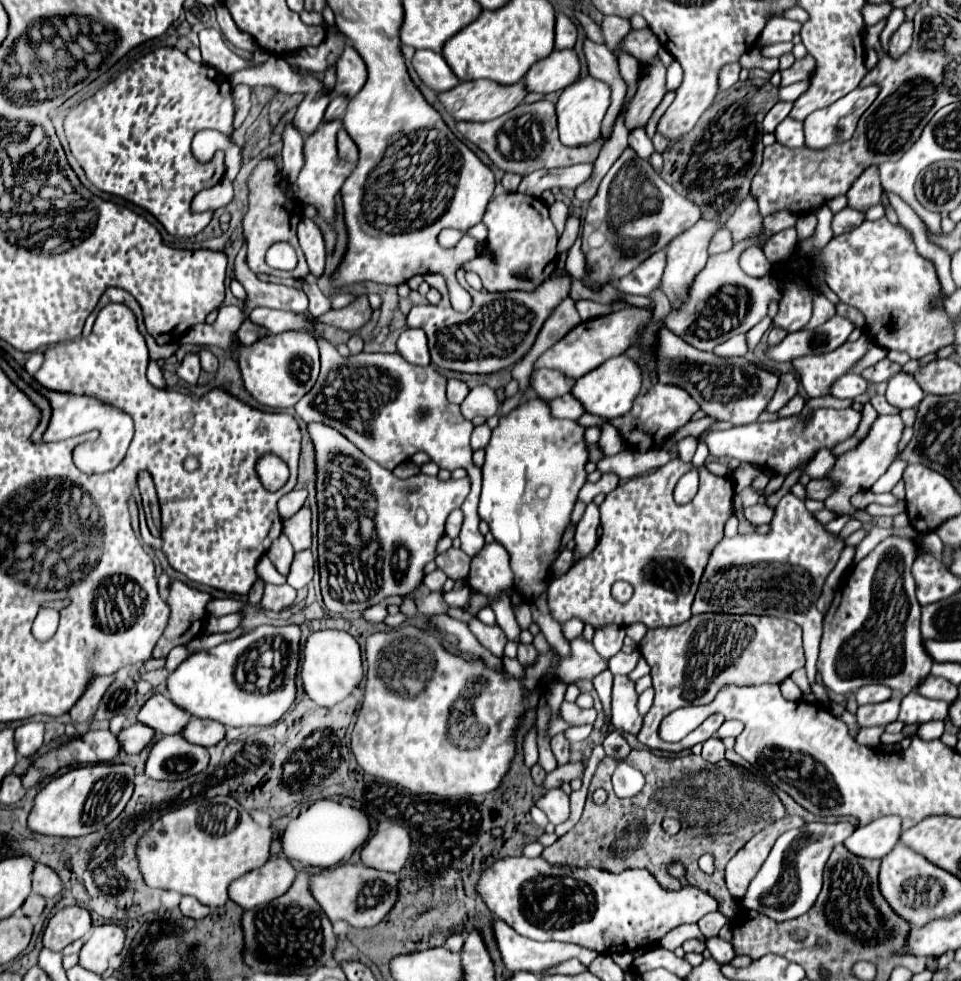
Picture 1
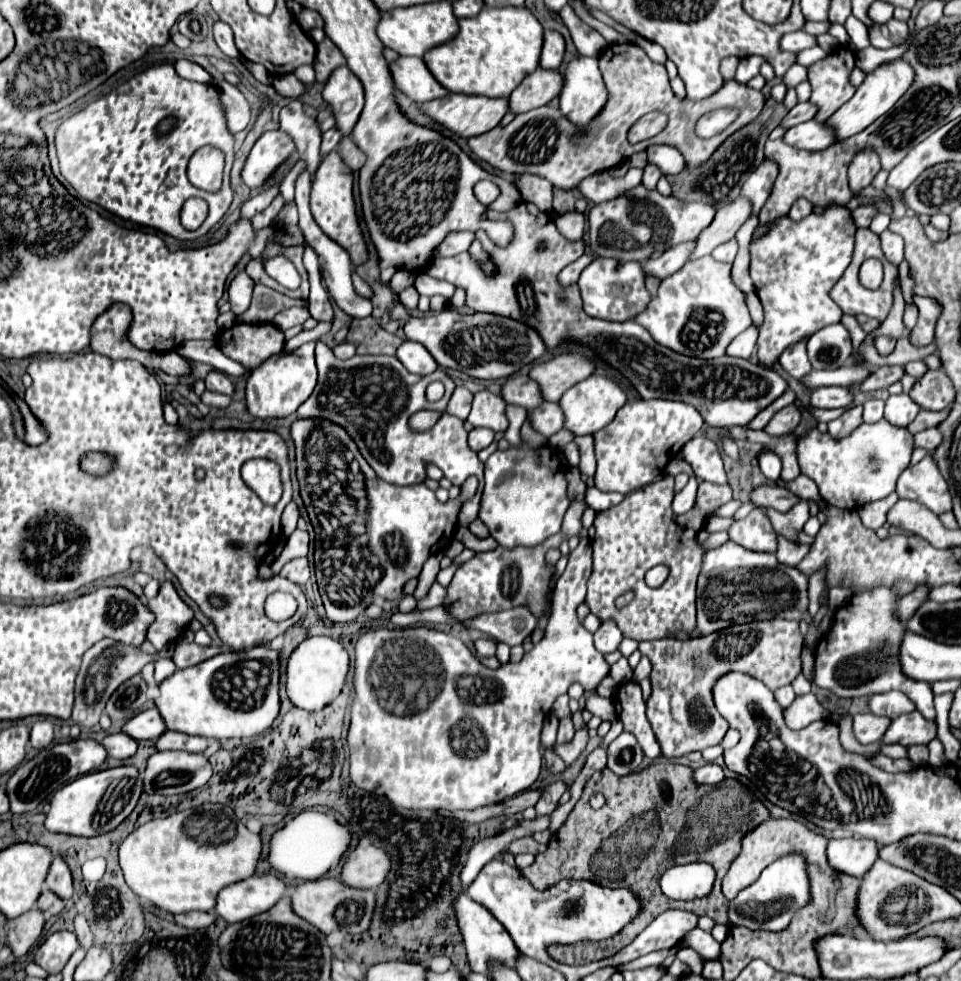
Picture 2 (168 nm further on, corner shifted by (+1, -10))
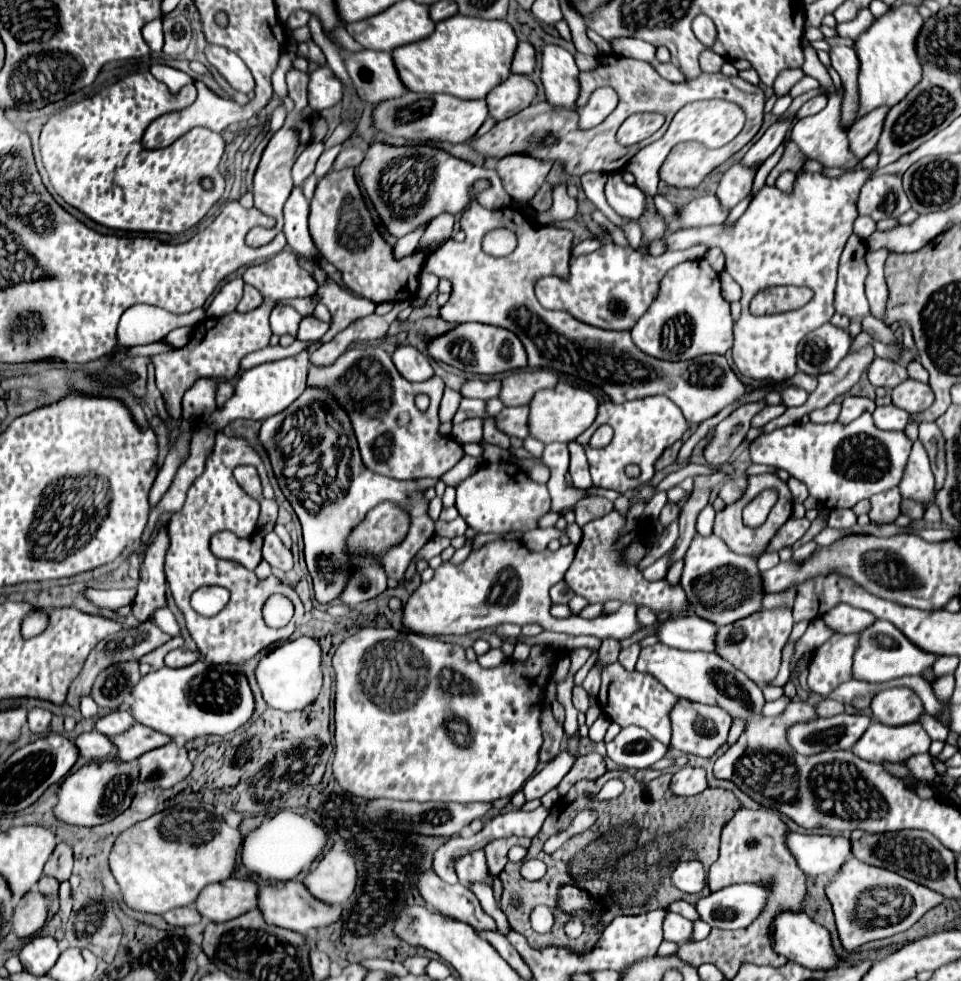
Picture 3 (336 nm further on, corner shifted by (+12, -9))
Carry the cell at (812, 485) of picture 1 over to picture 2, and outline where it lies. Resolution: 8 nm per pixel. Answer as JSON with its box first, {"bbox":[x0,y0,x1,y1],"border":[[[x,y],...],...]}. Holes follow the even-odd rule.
{"bbox":[752,487,802,513],"border":[[[758,487],[754,493],[752,493],[752,503],[756,505],[756,507],[774,507],[774,509],[778,509],[778,511],[782,511],[782,513],[786,513],[786,511],[790,511],[796,503],[800,503],[802,499],[798,497],[798,495],[794,495],[794,493],[790,493],[788,489],[784,489],[784,487]]]}

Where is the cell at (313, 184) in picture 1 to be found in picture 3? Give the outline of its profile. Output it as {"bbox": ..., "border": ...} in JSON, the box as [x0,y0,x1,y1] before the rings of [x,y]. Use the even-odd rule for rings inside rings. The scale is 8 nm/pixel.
{"bbox":[309,168,431,304],"border":[[[345,168],[341,172],[331,170],[323,180],[319,180],[315,196],[311,200],[309,232],[319,254],[341,272],[341,280],[351,292],[367,300],[373,300],[375,304],[407,300],[411,292],[405,290],[413,274],[413,298],[415,298],[417,278],[431,250],[421,248],[401,260],[395,258],[393,246],[385,242],[371,212],[367,210],[367,204],[355,178],[355,170],[351,168]]]}

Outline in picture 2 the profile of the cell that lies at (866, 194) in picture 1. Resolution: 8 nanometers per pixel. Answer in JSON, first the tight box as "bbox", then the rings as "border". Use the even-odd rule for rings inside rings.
{"bbox":[848,151,880,195],"border":[[[860,151],[854,161],[850,163],[848,169],[848,179],[850,179],[850,191],[852,195],[858,195],[862,189],[872,185],[872,179],[880,171],[880,161],[878,155],[872,151]]]}

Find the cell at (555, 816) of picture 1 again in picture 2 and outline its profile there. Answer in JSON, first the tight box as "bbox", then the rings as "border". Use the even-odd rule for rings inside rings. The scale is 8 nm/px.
{"bbox":[536,781,566,815],"border":[[[556,781],[552,785],[548,785],[540,797],[540,801],[536,803],[536,813],[538,815],[552,815],[554,809],[558,807],[558,801],[562,797],[562,793],[566,791],[566,783],[564,781]]]}

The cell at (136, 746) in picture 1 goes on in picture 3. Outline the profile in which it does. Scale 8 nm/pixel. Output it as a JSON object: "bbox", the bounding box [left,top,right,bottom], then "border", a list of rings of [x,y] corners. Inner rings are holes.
{"bbox":[75,730,113,760],"border":[[[97,730],[79,734],[75,738],[75,746],[79,748],[79,756],[83,756],[87,760],[103,760],[113,750],[111,740],[107,736],[103,736],[103,734],[99,734]]]}

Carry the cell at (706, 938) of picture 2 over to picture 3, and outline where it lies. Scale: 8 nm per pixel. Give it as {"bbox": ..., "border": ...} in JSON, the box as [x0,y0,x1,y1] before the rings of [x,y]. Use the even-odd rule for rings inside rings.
{"bbox":[663,910,693,946],"border":[[[667,910],[665,920],[663,920],[663,932],[665,932],[665,940],[673,940],[681,946],[689,940],[689,936],[693,932],[693,922]]]}

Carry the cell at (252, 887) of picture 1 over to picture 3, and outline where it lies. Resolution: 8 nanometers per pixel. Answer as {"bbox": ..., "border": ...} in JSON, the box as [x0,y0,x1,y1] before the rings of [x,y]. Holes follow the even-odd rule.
{"bbox":[195,878,257,922],"border":[[[227,878],[225,882],[209,884],[195,900],[199,914],[211,922],[227,922],[257,906],[257,884],[249,878]]]}

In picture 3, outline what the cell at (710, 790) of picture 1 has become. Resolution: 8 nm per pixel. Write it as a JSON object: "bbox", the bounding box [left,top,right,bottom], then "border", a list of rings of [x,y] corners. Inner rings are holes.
{"bbox":[499,770,741,948],"border":[[[613,770],[613,772],[603,774],[597,780],[581,780],[557,802],[557,806],[555,806],[557,816],[551,816],[551,822],[549,822],[549,818],[545,820],[543,828],[539,830],[539,834],[533,838],[533,842],[529,846],[527,858],[541,858],[547,864],[545,878],[541,878],[537,882],[529,882],[519,874],[521,864],[507,862],[507,866],[499,874],[499,880],[503,884],[501,910],[509,918],[509,924],[511,924],[511,928],[515,928],[515,932],[523,934],[533,948],[543,948],[543,946],[573,946],[571,944],[573,940],[567,938],[567,934],[563,932],[567,914],[563,914],[557,906],[557,892],[561,886],[577,886],[603,904],[603,914],[599,918],[585,916],[585,932],[579,936],[581,946],[591,946],[593,942],[597,942],[603,928],[619,914],[635,916],[635,914],[643,914],[643,908],[645,908],[645,912],[657,910],[657,908],[665,910],[673,900],[687,900],[687,902],[695,904],[699,898],[709,894],[709,890],[703,890],[699,894],[683,894],[683,892],[675,890],[673,886],[669,886],[673,868],[681,860],[691,860],[691,858],[699,858],[703,866],[711,866],[719,856],[721,830],[739,806],[741,806],[741,802],[735,798],[735,794],[731,790],[723,790],[723,788],[707,788],[701,794],[691,796],[691,798],[675,796],[669,792],[667,774],[663,774],[651,782],[637,782],[627,770]],[[611,778],[621,778],[625,784],[625,792],[619,798],[607,800],[607,802],[589,798],[589,796],[595,796],[601,790],[601,786]],[[585,808],[593,808],[597,812],[599,818],[597,818],[595,826],[579,836],[573,836],[557,852],[545,854],[541,850],[545,840],[551,834],[565,830],[569,826],[569,822],[575,818],[575,814]],[[645,868],[649,868],[649,874],[653,874],[647,880],[649,888],[641,888],[641,886],[639,888],[611,888],[613,876],[617,876],[619,882],[633,884],[635,872],[637,870],[641,872]],[[513,896],[521,898],[521,906],[511,906],[509,900]],[[537,904],[547,904],[555,914],[555,926],[547,934],[533,932],[533,928],[529,924],[529,912]]]}

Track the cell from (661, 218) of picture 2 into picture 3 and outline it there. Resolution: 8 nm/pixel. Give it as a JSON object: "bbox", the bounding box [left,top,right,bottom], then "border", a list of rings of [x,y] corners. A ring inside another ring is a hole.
{"bbox":[669,194,729,232],"border":[[[715,194],[701,196],[691,200],[687,206],[679,210],[679,216],[669,222],[669,232],[675,232],[677,228],[691,228],[691,226],[711,226],[711,224],[721,224],[729,216],[723,206],[719,206],[719,198]]]}

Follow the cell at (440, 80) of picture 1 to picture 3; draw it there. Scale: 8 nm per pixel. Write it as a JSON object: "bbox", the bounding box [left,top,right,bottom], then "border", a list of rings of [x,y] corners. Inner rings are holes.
{"bbox":[345,50,407,104],"border":[[[361,50],[355,54],[347,54],[345,68],[359,98],[365,102],[375,104],[387,98],[399,98],[407,92],[397,76],[389,52]]]}

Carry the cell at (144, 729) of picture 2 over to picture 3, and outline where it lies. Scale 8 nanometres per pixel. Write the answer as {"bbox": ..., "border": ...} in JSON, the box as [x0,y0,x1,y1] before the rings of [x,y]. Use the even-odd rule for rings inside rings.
{"bbox":[95,710,135,738],"border":[[[117,710],[117,712],[109,712],[103,718],[99,718],[95,722],[95,730],[111,738],[111,736],[117,736],[117,734],[125,732],[131,724],[135,724],[135,720],[131,718],[131,714]]]}

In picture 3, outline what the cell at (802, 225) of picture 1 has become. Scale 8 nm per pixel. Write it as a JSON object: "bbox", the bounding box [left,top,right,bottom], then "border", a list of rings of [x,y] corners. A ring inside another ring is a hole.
{"bbox":[665,166,873,382],"border":[[[857,166],[857,170],[847,172],[839,178],[827,178],[823,174],[811,174],[803,172],[793,182],[793,192],[781,192],[777,186],[763,186],[757,196],[751,200],[749,208],[743,212],[743,216],[735,224],[719,224],[719,226],[703,226],[703,228],[683,228],[669,232],[665,236],[669,250],[685,250],[697,244],[705,244],[707,248],[721,248],[727,262],[729,262],[729,274],[733,280],[743,288],[741,296],[741,318],[733,326],[733,362],[739,370],[739,374],[751,382],[779,382],[785,378],[791,378],[797,372],[795,366],[795,348],[799,340],[819,328],[821,324],[827,324],[833,316],[833,298],[835,298],[835,282],[837,282],[837,264],[841,250],[847,242],[847,238],[853,234],[853,222],[859,216],[857,214],[857,198],[861,186],[869,180],[873,170]],[[767,286],[807,286],[813,290],[813,298],[807,302],[807,306],[791,312],[781,312],[775,316],[751,316],[749,314],[749,302],[751,298],[767,288]]]}

